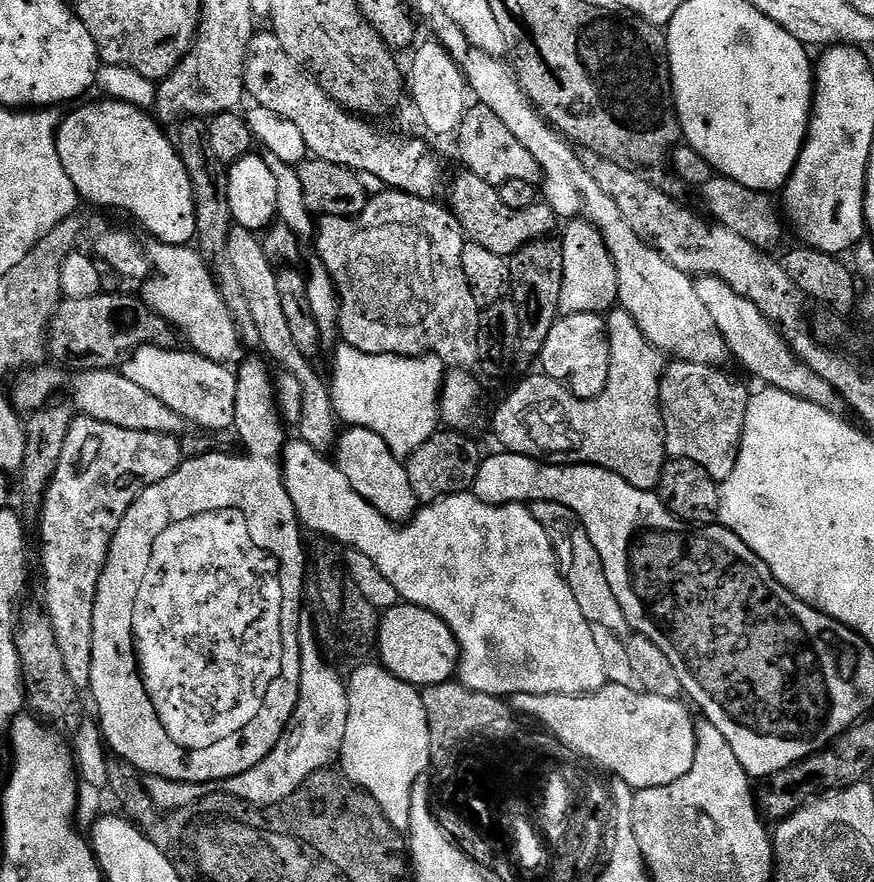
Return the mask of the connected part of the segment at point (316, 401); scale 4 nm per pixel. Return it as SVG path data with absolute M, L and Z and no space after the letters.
M237 228L230 230L226 259L234 266L234 274L242 286L242 294L246 294L246 303L250 305L250 314L254 318L254 326L258 326L258 338L263 355L273 365L280 367L287 375L298 378L298 386L302 388L302 414L298 425L298 438L306 442L315 452L331 453L338 439L338 417L332 405L332 389L329 381L324 380L312 369L313 361L298 350L294 337L286 323L282 310L282 297L278 294L277 269L272 268L273 259L268 255L263 239L257 233Z

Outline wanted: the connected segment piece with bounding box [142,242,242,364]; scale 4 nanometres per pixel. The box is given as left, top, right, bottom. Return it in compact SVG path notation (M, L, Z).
M152 242L146 251L154 271L142 284L144 303L171 324L183 339L184 336L188 339L187 347L191 351L219 364L232 362L236 351L242 348L240 329L222 298L209 261L195 247L183 244Z

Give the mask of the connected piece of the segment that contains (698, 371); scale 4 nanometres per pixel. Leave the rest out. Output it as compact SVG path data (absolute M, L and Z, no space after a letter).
M676 360L665 367L664 377L660 379L660 413L664 419L664 445L668 456L698 462L698 466L702 466L706 474L710 474L710 478L718 482L734 474L750 399L750 392L747 392L738 381L731 380L724 370L723 367L711 364Z

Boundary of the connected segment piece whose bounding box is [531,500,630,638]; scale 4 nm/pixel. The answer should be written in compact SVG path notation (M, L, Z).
M535 501L531 505L532 516L539 524L572 524L568 528L568 544L572 547L572 557L566 564L566 579L570 586L570 594L574 594L582 614L586 614L588 623L603 626L610 630L610 634L624 638L629 635L630 629L626 622L626 614L622 614L622 606L618 606L618 598L614 598L614 590L610 590L610 581L606 578L606 570L602 566L602 558L598 558L598 550L594 550L594 542L586 534L583 526L577 522L576 516L566 506L558 502Z

